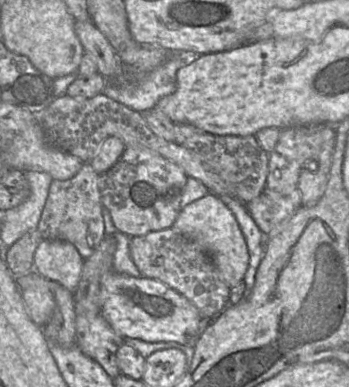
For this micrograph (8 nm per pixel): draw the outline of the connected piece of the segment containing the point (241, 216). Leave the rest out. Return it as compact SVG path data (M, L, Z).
M222 195L218 197L236 218L248 248L249 263L242 280L245 285L243 296L245 298L250 294L255 283L256 271L264 252L265 235L247 211L245 204L231 196Z

